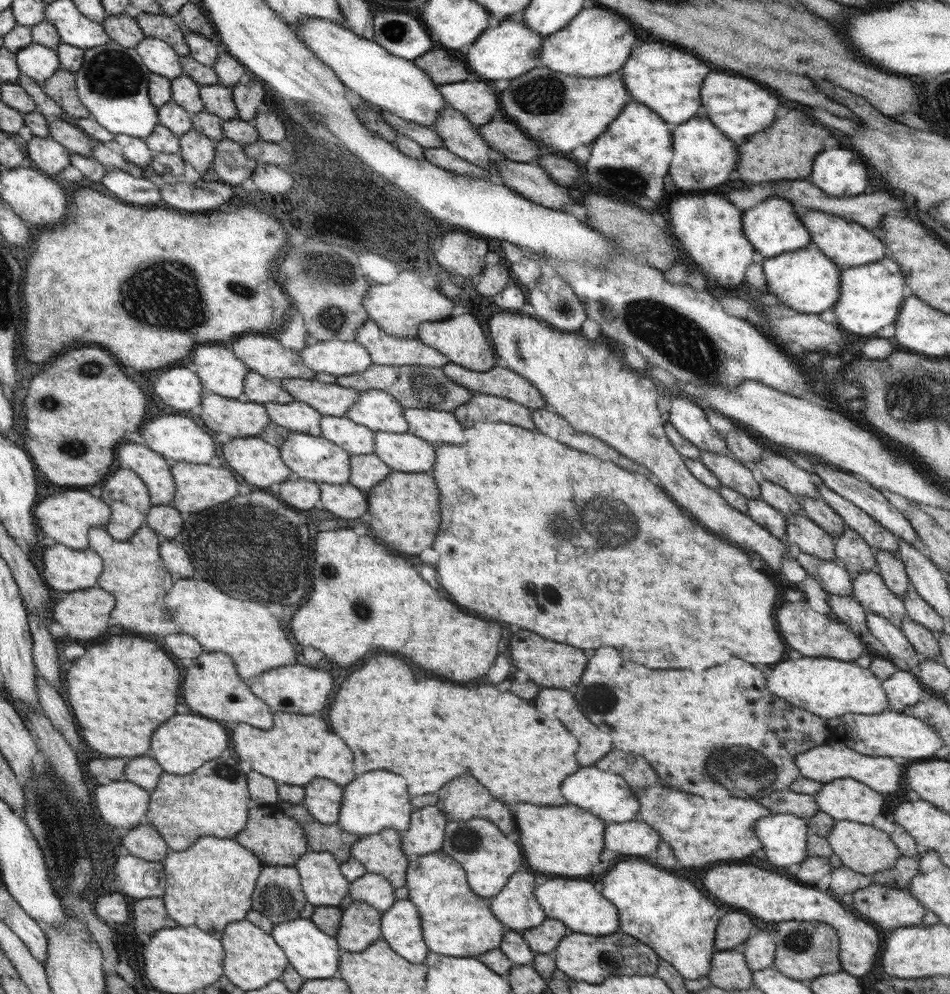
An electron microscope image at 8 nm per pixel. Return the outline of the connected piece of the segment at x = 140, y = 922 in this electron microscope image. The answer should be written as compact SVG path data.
M148 897L145 899L131 900L130 914L136 932L154 934L163 928L175 927L176 921L167 913L161 897Z

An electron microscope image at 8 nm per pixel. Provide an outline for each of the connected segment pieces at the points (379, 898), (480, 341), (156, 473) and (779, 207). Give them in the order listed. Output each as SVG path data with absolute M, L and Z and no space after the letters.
M366 873L350 884L350 896L356 902L365 902L376 910L387 911L394 901L394 888L390 881L379 874Z
M458 313L449 319L423 322L419 326L417 338L420 342L424 342L424 345L447 356L450 363L467 367L468 370L484 372L494 366L494 360L492 360L494 344L486 338L480 322L470 314Z
M122 444L120 450L116 450L116 454L120 454L120 468L128 468L133 470L146 483L148 491L150 491L151 502L158 505L171 506L171 502L175 500L175 478L171 473L171 462L163 455L158 454L154 450L150 450L146 445L138 444Z
M774 196L766 202L760 202L756 208L750 208L743 214L744 232L748 242L752 243L754 250L764 258L778 257L780 254L806 249L812 243L812 236L808 235L808 228L796 214L792 203L788 204L784 198Z

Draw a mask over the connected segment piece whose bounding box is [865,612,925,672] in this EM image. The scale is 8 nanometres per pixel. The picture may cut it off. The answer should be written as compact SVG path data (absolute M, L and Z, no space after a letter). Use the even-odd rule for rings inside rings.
M868 612L865 619L869 632L886 646L888 656L894 658L906 670L917 672L919 664L925 658L914 650L910 641L904 636L902 629L873 612Z

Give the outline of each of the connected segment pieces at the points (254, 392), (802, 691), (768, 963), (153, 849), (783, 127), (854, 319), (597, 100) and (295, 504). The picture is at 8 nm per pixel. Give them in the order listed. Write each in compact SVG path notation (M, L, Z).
M248 371L244 380L241 400L263 405L271 402L290 404L294 401L292 395L282 388L278 380L264 378L263 375L254 371Z
M798 658L778 662L768 675L768 691L792 706L808 710L826 720L846 714L866 716L892 711L882 681L871 670L836 658Z
M755 931L736 948L748 960L748 965L755 970L772 967L775 953L775 937L766 931Z
M147 823L124 831L122 846L125 846L132 856L159 863L170 851L169 844L166 844L162 835Z
M790 110L788 116L776 118L776 122L772 122L772 128L756 134L756 138L744 142L738 148L740 150L740 162L736 164L738 178L756 184L770 180L806 180L812 172L814 156L822 150L822 144L828 138L830 132L826 132L818 122L814 122L800 110Z
M888 257L865 266L849 267L843 270L840 280L839 300L833 306L837 324L848 333L858 336L874 336L876 330L888 324L895 324L905 298L911 295L907 287L907 276L900 271L894 258Z
M542 66L510 79L509 87L500 93L500 102L503 117L518 125L520 130L537 140L540 145L550 146L559 153L573 151L580 144L594 144L610 128L611 122L623 112L628 93L626 83L620 77L608 75L608 78L580 78Z
M293 478L280 483L277 497L282 502L288 503L292 508L298 510L312 510L318 508L322 503L322 492L318 482Z

